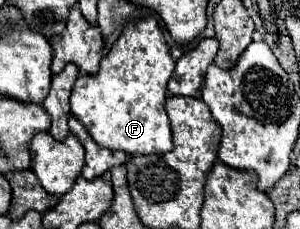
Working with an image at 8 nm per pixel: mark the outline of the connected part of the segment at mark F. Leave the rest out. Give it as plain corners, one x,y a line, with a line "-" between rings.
153,17
129,23
121,37
115,41
111,51
103,57
97,75
83,75
75,81
71,93
71,113
85,125
89,135
97,145
107,149
119,149
127,155
151,155
151,153
169,153
173,149
169,117
165,113
167,101
167,81
175,69
175,61
169,55
167,41

